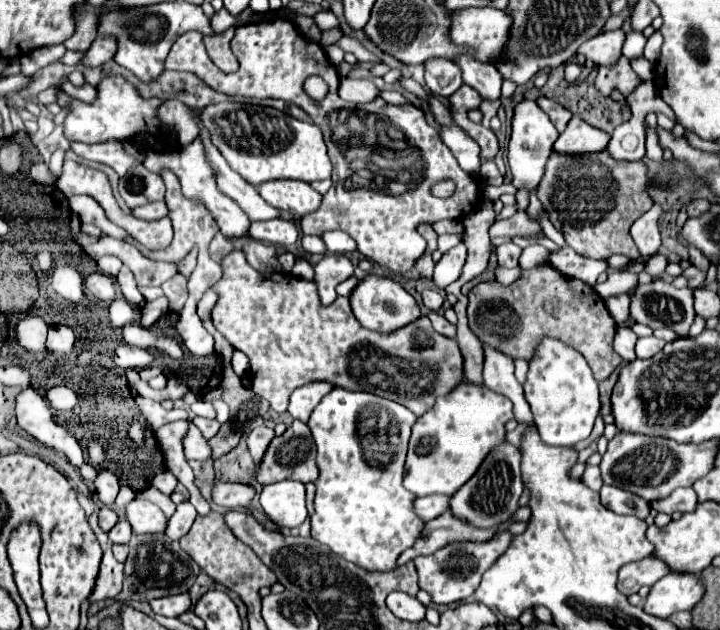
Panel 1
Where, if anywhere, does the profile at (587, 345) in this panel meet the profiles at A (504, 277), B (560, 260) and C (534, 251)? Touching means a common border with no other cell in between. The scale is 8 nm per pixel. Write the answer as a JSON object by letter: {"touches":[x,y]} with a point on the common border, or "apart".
{"A":{"touches":[511,283]},"B":{"touches":[575,277]},"C":{"touches":[541,267]}}

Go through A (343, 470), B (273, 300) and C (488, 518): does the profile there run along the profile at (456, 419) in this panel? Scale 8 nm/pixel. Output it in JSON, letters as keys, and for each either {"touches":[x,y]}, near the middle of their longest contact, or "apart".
{"A":{"touches":[404,462]},"B":{"touches":[438,396]},"C":{"touches":[477,467]}}

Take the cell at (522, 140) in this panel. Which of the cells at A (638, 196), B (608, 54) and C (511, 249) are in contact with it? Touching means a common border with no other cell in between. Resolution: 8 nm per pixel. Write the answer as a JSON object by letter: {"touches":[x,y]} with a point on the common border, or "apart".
{"A":{"touches":[544,170]},"B":"apart","C":"apart"}

